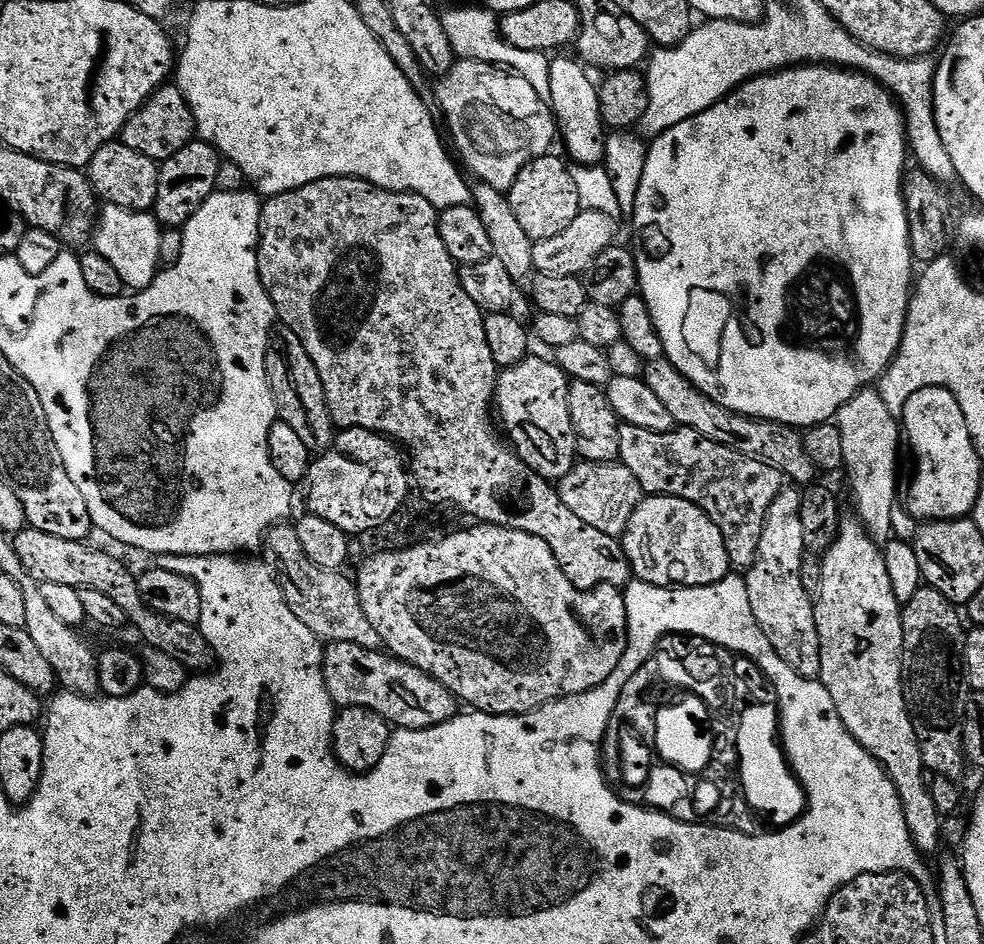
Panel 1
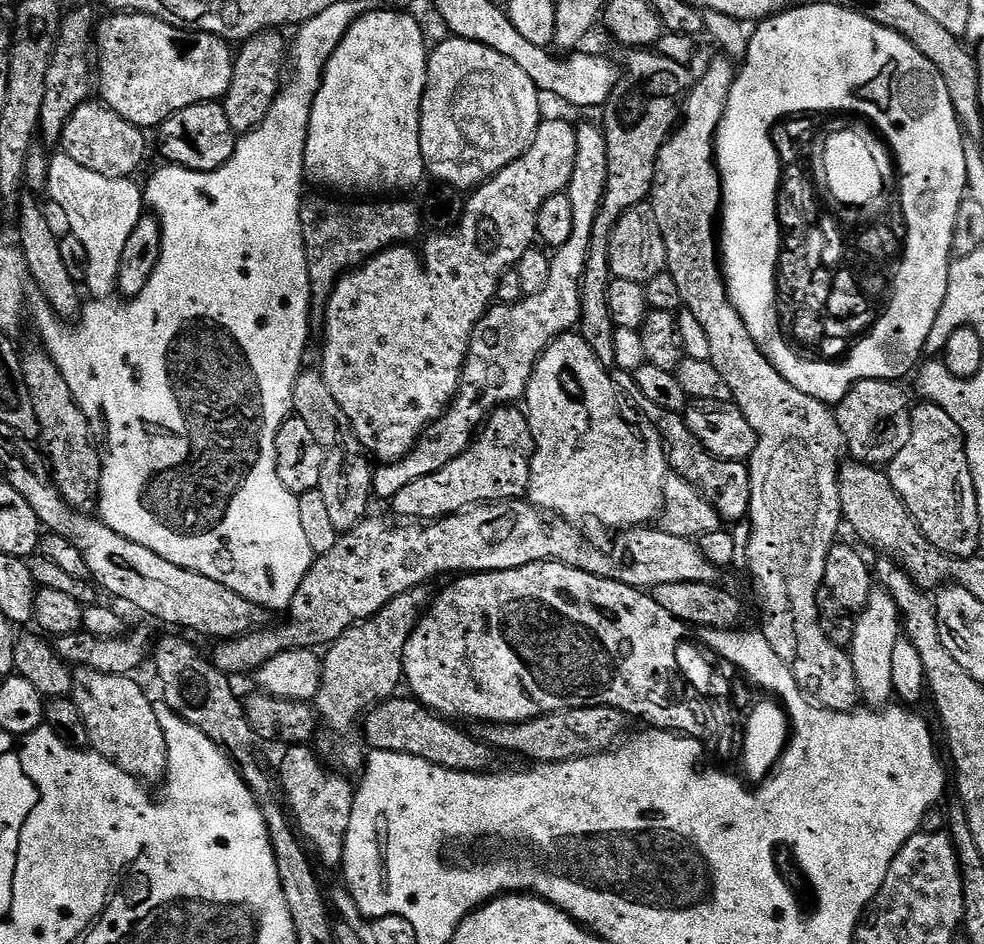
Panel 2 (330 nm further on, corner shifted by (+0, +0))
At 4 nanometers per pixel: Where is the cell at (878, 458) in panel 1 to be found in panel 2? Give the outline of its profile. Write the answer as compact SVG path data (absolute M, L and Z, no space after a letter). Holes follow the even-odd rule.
M876 586L873 587L866 606L855 617L855 621L850 655L854 666L854 674L856 675L856 685L860 687L861 701L869 709L880 710L894 696L892 690L894 642L898 642L902 638L902 617L891 594Z

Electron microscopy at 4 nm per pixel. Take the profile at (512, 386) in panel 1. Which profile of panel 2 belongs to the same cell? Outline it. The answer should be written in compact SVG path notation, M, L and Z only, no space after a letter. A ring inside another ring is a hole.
M516 406L497 408L485 419L478 435L461 456L442 466L442 470L418 478L410 482L410 486L402 486L391 500L390 508L405 516L408 522L435 522L478 504L519 500L528 491L533 451L530 426L523 411Z

